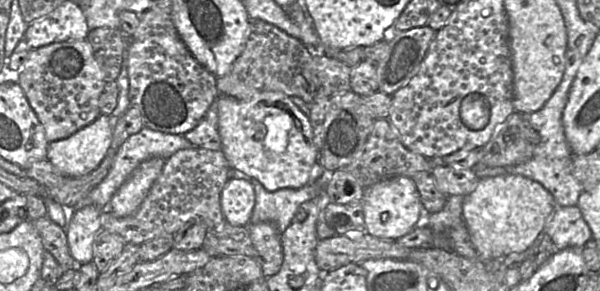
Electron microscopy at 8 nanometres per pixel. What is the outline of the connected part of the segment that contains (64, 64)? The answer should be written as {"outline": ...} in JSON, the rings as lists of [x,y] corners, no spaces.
{"outline":[[[87,40],[52,43],[32,49],[23,67],[16,73],[18,84],[41,122],[49,143],[68,138],[101,115],[99,98],[105,85],[105,77],[95,60],[92,46]]]}

